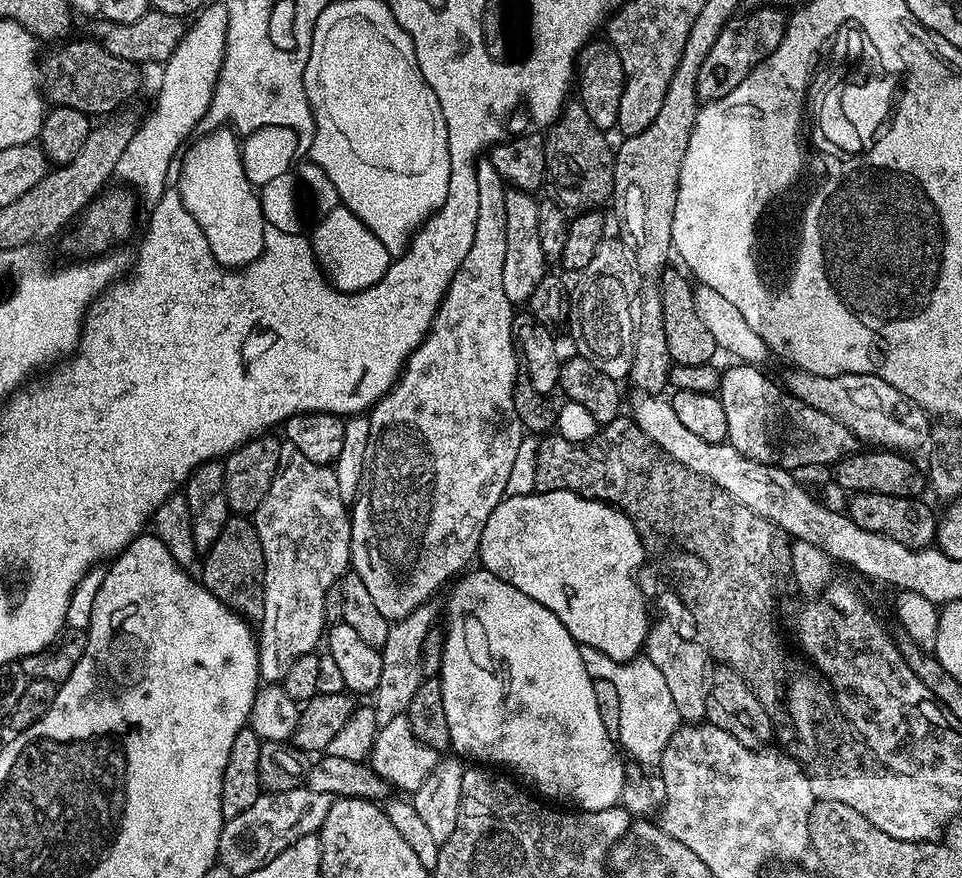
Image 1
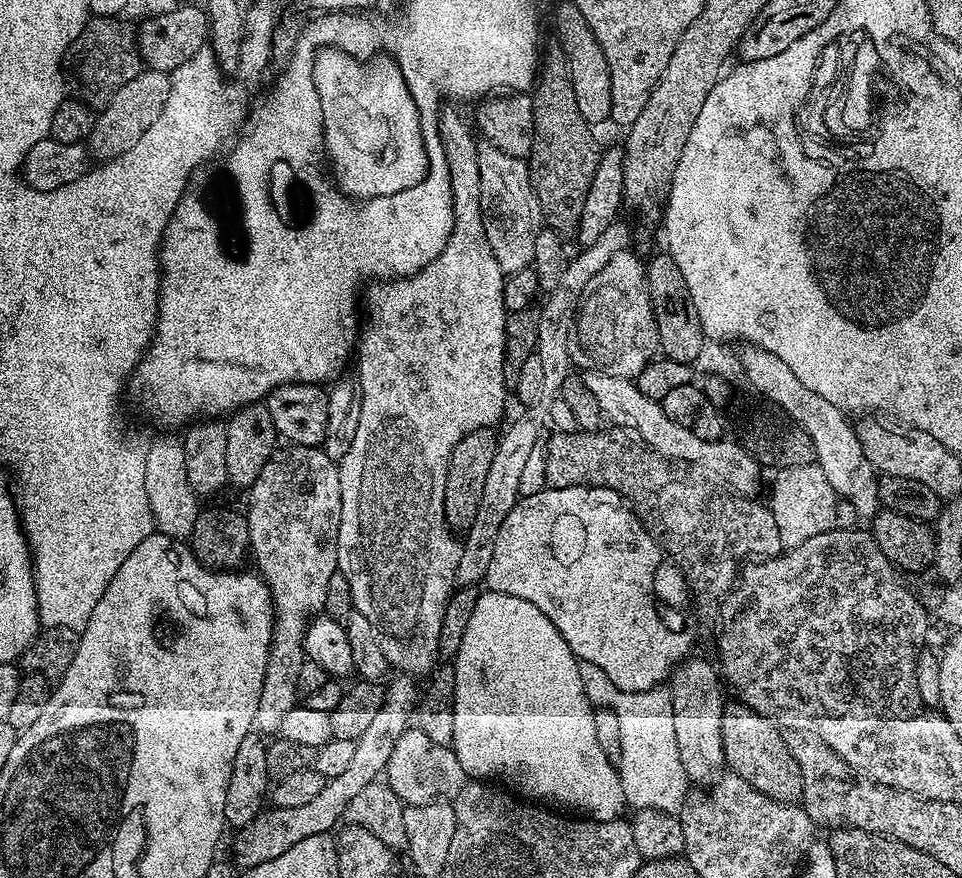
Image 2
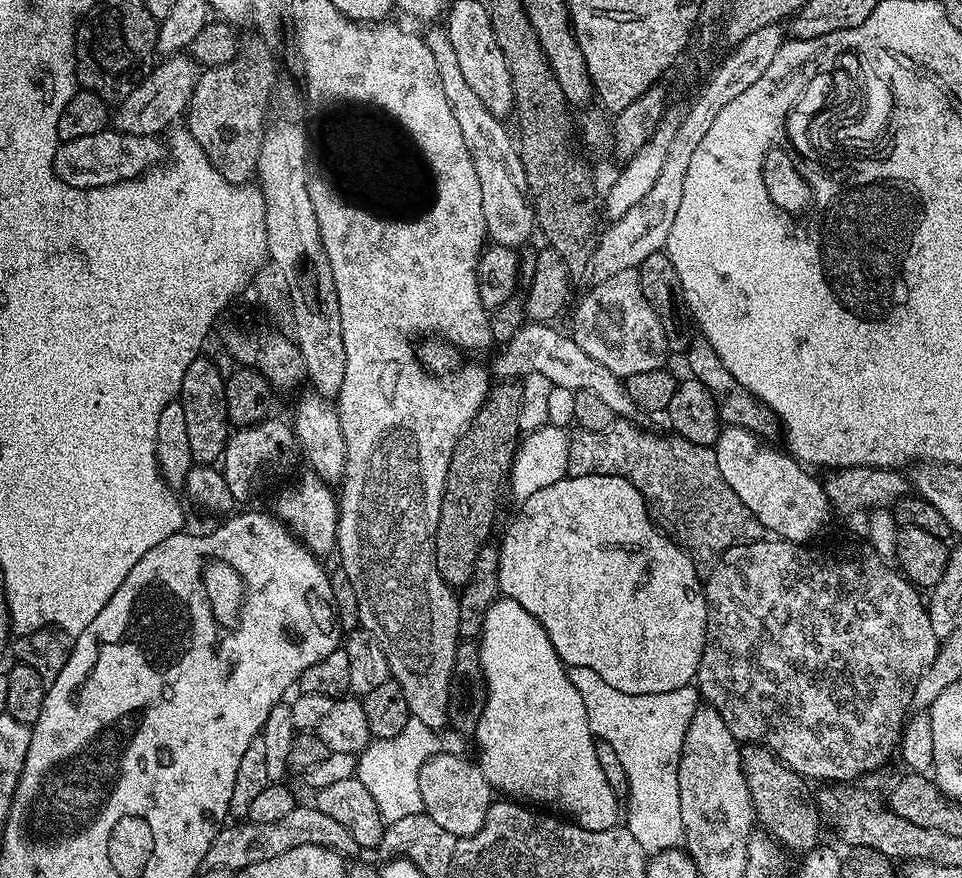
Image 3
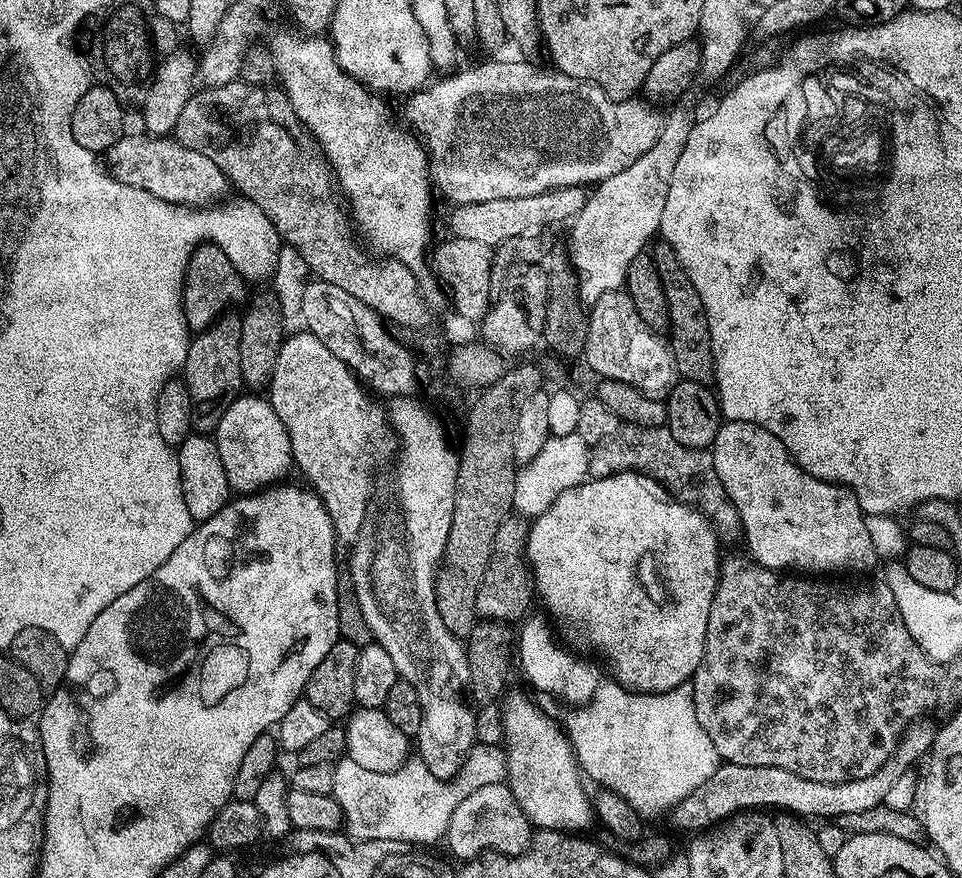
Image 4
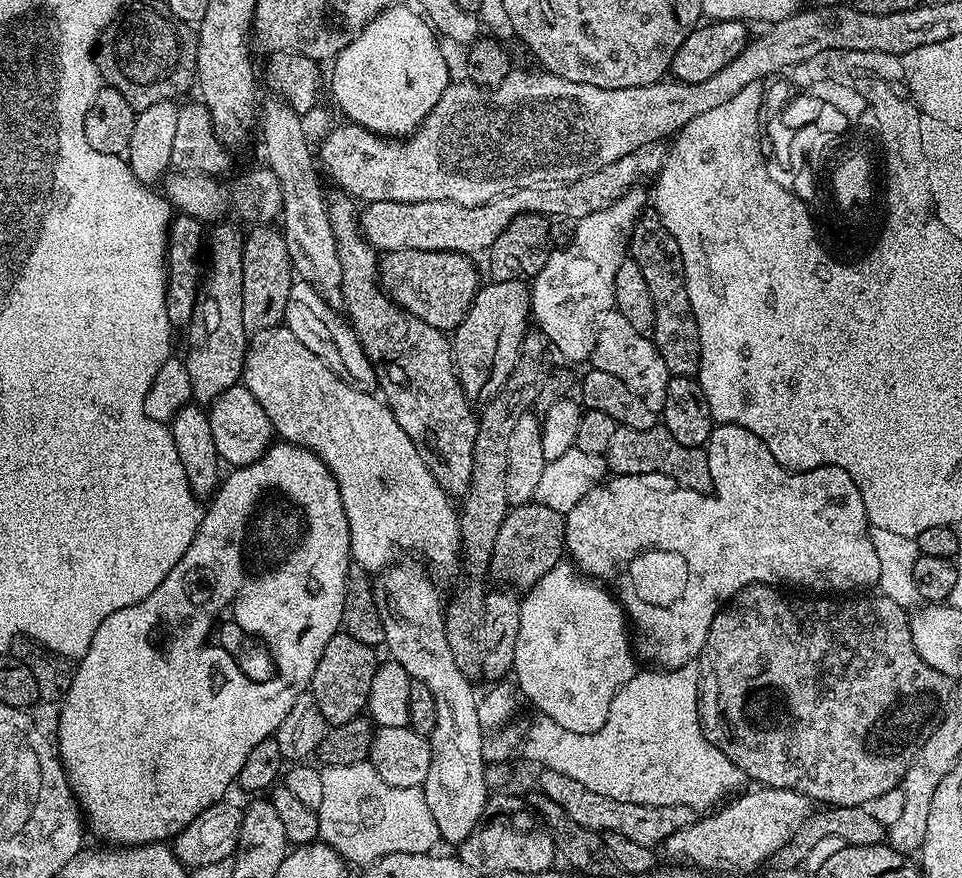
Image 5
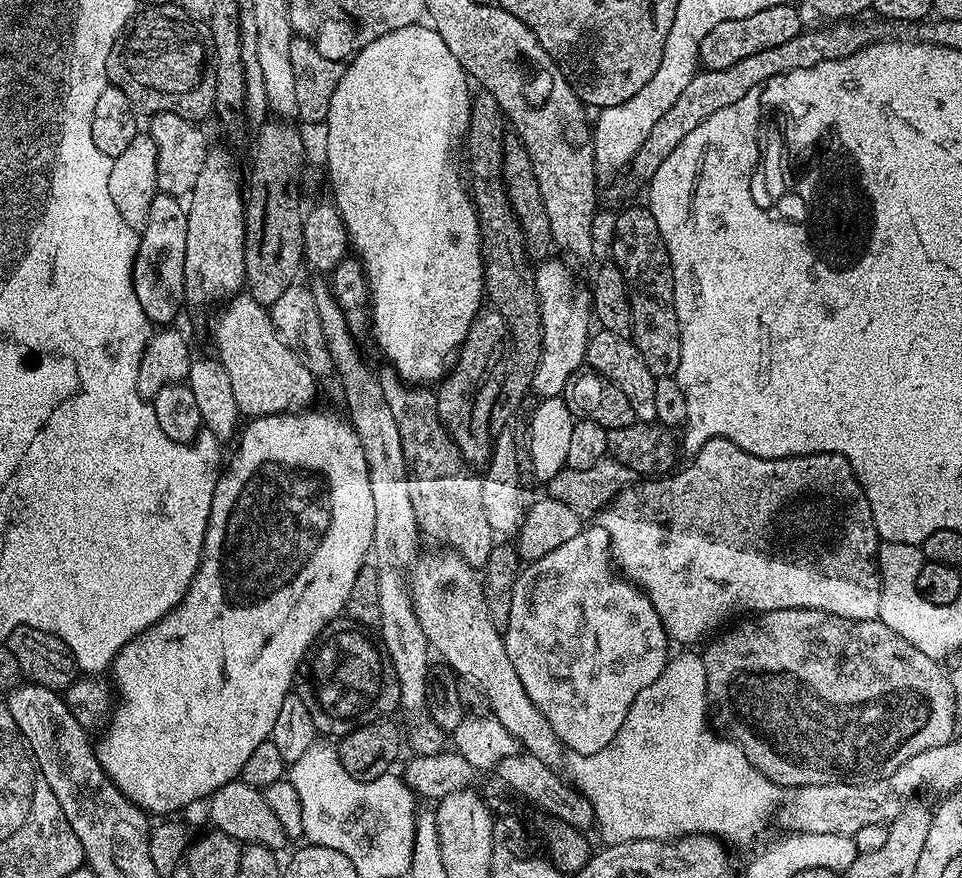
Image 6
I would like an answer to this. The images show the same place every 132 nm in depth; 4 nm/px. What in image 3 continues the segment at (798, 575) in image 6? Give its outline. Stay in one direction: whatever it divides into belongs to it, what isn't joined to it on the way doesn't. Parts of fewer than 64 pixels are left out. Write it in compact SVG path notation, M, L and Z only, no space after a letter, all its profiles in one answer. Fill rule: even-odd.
M725 427L715 450L720 469L727 474L728 485L751 507L763 528L781 540L793 540L796 544L811 541L811 536L828 520L828 495L821 481L815 480L795 456L784 450L775 452L772 447L753 432ZM570 476L554 482L550 486L542 486L538 494L530 494L519 505L516 517L508 524L504 532L504 541L499 541L497 568L497 586L501 597L518 602L522 610L534 614L546 630L546 638L554 646L558 658L569 669L585 668L594 670L606 686L614 686L614 690L622 690L622 694L641 696L642 694L666 694L670 690L689 687L695 681L696 671L702 658L702 650L706 642L706 626L708 625L708 603L704 597L702 576L696 573L697 561L693 560L679 544L668 539L648 517L642 494L633 484L626 482L621 476Z

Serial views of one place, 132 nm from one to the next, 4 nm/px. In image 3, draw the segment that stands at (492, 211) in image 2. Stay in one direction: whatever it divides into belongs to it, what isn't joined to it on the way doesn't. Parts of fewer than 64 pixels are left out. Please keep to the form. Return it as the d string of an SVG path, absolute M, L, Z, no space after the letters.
M443 27L432 28L423 33L426 46L430 46L430 54L434 54L434 63L438 66L438 78L442 78L442 91L446 94L446 102L454 110L454 119L462 130L462 139L466 142L466 150L470 150L470 158L474 158L474 170L478 170L478 183L482 186L482 214L486 218L486 230L491 243L503 247L519 249L537 231L536 209L532 207L528 195L526 170L522 166L522 158L517 141L504 129L505 121L494 116L482 106L478 94L466 83L462 70L458 67L458 57L454 55L454 46L450 46L450 38Z

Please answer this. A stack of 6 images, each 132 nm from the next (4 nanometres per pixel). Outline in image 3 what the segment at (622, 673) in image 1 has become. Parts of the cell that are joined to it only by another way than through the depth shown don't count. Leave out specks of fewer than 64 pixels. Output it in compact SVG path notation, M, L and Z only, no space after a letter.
M574 668L568 677L574 690L582 694L593 737L612 746L618 762L622 762L622 770L626 770L626 827L630 834L634 834L646 854L679 847L684 841L678 794L679 758L687 727L701 703L699 691L689 686L666 694L631 696L606 686L594 670Z

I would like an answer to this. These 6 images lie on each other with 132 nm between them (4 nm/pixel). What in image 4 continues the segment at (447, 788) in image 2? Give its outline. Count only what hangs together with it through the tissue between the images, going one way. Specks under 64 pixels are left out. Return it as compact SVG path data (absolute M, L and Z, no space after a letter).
M507 783L487 784L458 802L454 814L450 814L446 845L460 862L467 862L475 856L481 856L483 852L493 850L505 856L523 852L532 843L533 835L533 825L529 824L526 814L522 814Z

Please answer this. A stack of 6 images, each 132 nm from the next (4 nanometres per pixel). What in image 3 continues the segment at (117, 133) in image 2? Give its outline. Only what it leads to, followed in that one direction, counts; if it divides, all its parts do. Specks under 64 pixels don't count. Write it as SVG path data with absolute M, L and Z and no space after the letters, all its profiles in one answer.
M177 54L169 56L163 62L157 63L152 71L144 77L142 83L130 93L126 99L119 101L114 108L114 128L117 132L134 134L135 136L159 137L163 128L168 128L176 119L183 117L188 110L188 103L192 101L192 95L196 89L198 79L198 65L191 55Z

